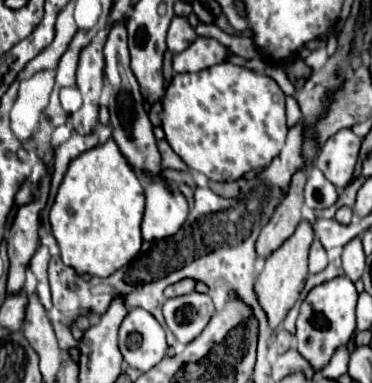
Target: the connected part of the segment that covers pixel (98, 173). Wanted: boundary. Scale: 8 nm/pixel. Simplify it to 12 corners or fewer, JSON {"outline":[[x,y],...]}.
{"outline":[[116,142],[70,162],[50,208],[62,262],[140,252],[144,188]]}

